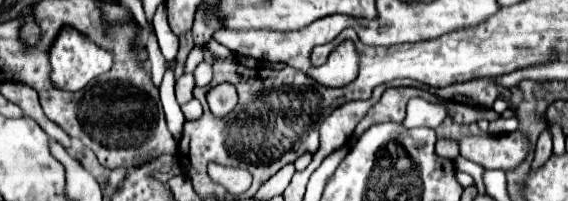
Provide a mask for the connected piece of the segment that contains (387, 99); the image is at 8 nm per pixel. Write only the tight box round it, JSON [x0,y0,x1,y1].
[356,89,442,131]

